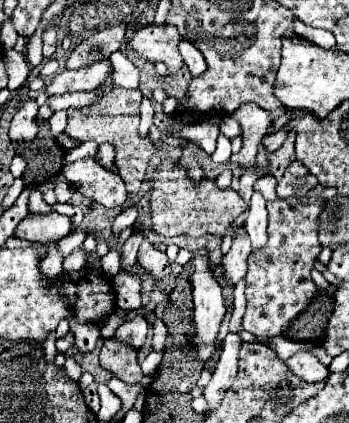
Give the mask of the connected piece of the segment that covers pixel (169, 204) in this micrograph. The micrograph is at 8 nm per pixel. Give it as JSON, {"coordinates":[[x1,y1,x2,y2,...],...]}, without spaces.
{"coordinates":[[163,161,159,165,159,171,155,173,155,179,151,181,151,221,153,221,153,231,163,237,175,237,175,235,191,235,191,237,201,237,205,233,211,233,219,237,221,241,231,235,235,237,239,227,233,227,233,221,247,211,247,203,239,197,237,191,229,189,219,189,215,181,203,179,197,187,191,185,193,181,183,173,183,167,177,161]]}

